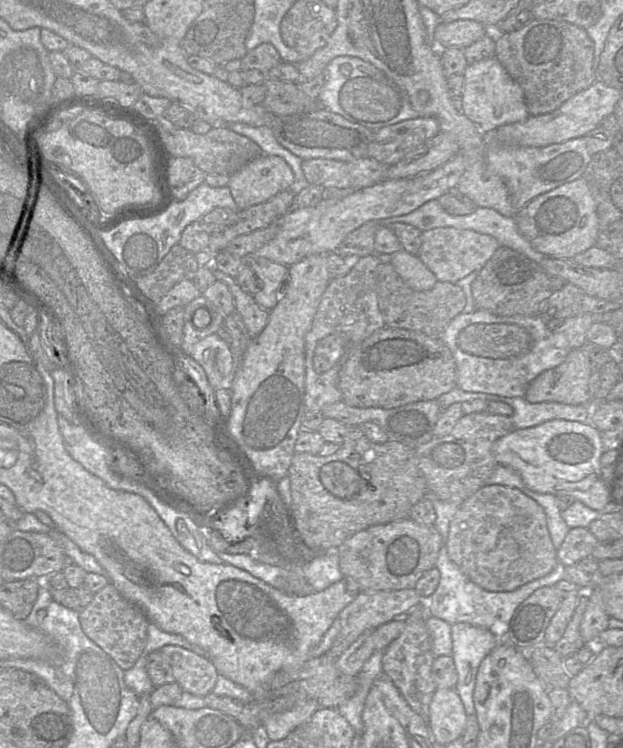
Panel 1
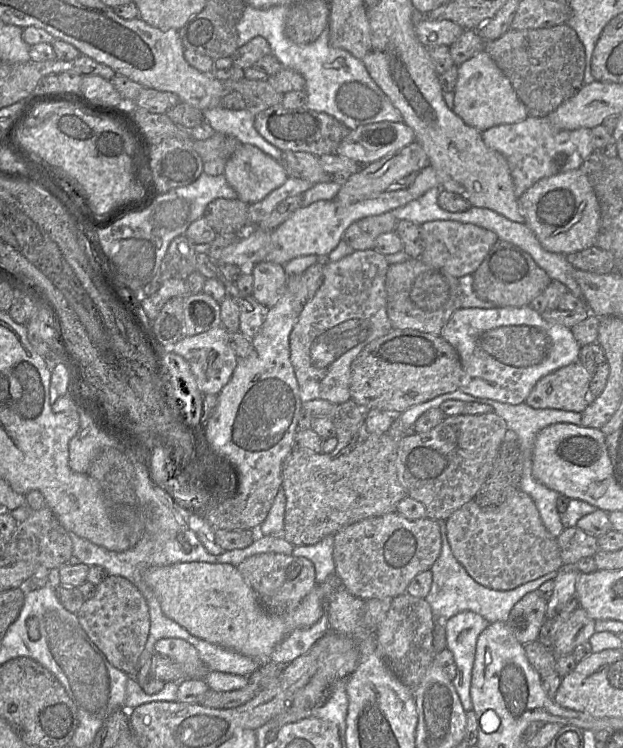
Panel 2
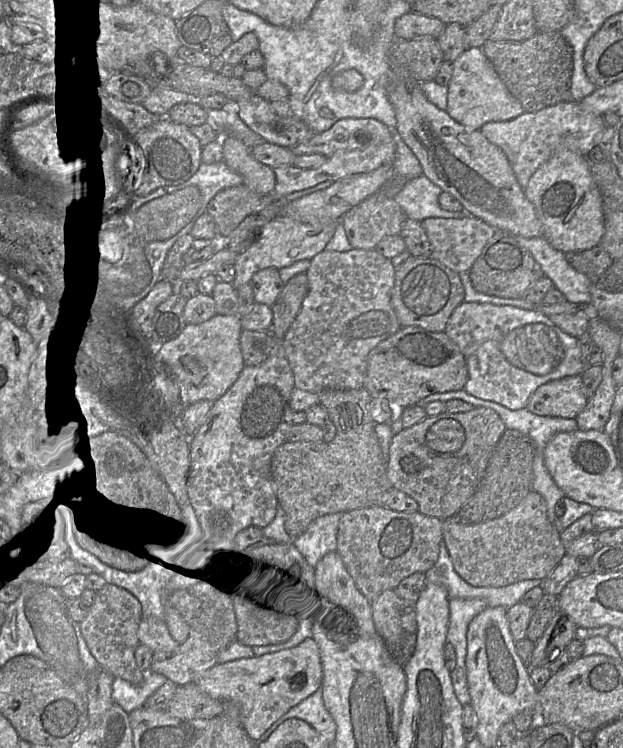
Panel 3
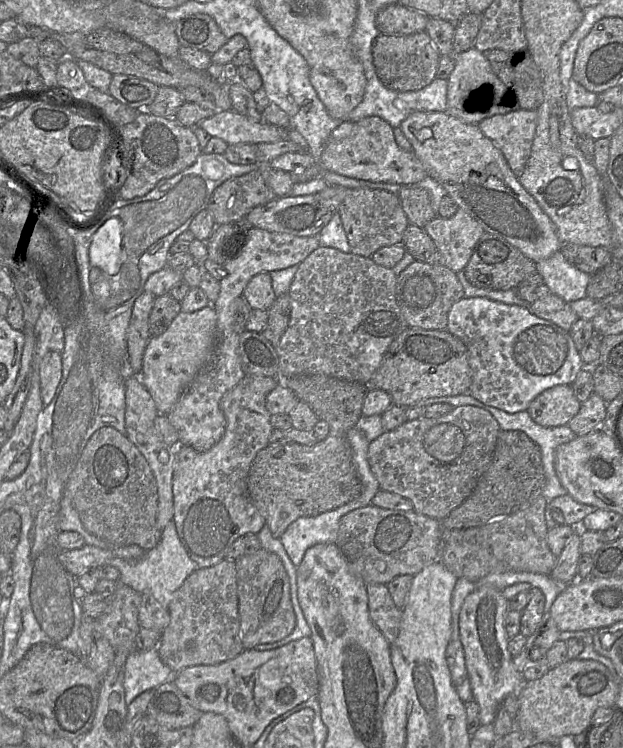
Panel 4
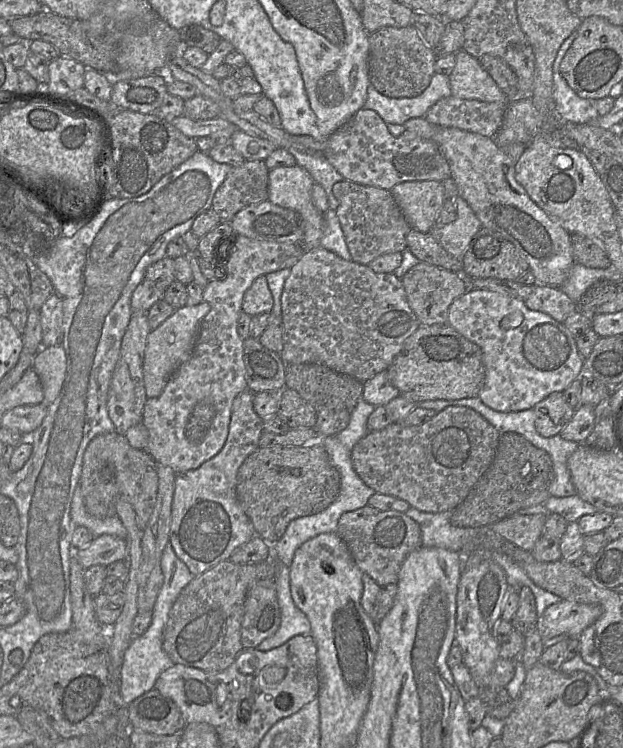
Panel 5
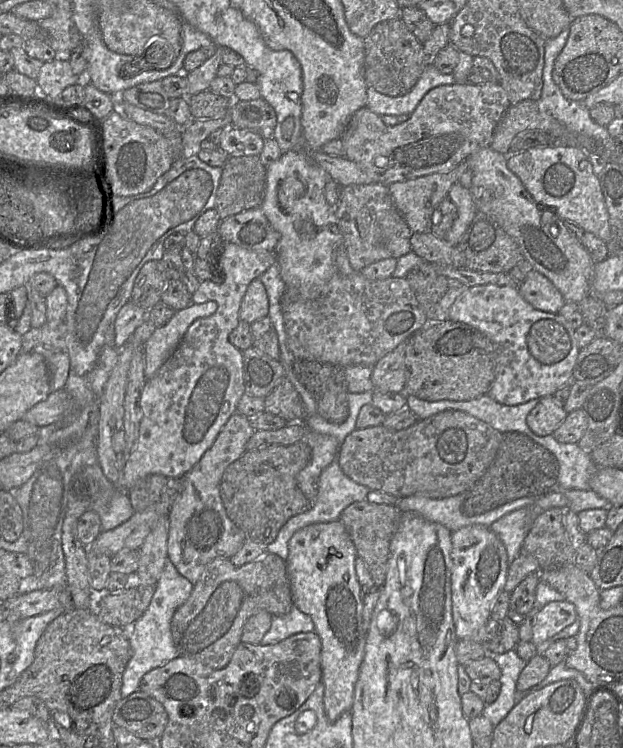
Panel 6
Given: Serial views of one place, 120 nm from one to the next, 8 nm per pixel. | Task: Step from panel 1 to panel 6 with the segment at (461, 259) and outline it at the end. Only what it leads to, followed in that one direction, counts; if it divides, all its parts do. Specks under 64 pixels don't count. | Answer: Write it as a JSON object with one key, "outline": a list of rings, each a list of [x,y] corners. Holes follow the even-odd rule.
{"outline":[[[455,182],[447,196],[457,207],[457,218],[445,237],[451,245],[457,246],[476,215],[477,209],[474,205],[471,192],[468,188]]]}

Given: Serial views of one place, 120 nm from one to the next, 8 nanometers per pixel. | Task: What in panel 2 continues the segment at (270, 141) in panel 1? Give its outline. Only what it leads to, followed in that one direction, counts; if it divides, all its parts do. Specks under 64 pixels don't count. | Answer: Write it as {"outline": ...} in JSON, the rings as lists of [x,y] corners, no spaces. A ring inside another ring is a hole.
{"outline":[[[220,106],[203,110],[205,120],[215,133],[223,133],[236,138],[242,144],[258,147],[278,163],[282,151],[266,141],[254,126],[255,112],[250,108],[229,110]]]}

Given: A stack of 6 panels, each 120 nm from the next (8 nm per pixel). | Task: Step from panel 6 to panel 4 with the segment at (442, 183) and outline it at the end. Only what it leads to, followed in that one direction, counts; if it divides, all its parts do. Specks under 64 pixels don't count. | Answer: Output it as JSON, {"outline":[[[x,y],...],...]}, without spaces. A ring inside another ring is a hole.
{"outline":[[[418,184],[402,185],[397,195],[410,224],[424,228],[437,216],[426,188]]]}

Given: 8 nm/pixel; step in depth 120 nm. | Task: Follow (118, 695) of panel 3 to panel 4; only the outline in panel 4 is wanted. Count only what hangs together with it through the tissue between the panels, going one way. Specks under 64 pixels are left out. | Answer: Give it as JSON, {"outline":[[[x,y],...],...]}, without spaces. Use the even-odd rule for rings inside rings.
{"outline":[[[157,648],[148,651],[136,649],[130,652],[123,680],[126,704],[130,704],[143,692],[173,680],[174,674],[175,672],[161,660]]]}

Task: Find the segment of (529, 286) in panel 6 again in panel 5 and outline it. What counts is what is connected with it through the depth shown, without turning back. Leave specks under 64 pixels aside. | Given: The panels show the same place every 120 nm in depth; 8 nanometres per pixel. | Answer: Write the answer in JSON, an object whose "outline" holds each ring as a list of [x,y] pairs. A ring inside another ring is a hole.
{"outline":[[[540,283],[533,285],[531,295],[524,302],[529,309],[546,313],[561,323],[576,311],[576,303],[560,288]]]}

